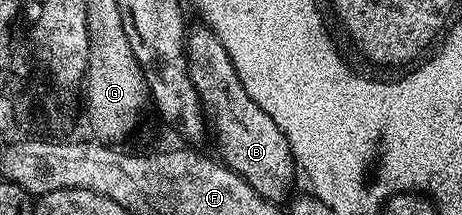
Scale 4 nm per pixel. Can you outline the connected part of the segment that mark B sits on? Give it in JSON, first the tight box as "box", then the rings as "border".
{"box":[184,21,298,191],"border":[[[203,21],[197,22],[197,27],[189,26],[184,41],[184,52],[188,62],[190,81],[194,81],[194,89],[198,93],[200,103],[204,107],[207,126],[210,128],[210,139],[216,142],[215,154],[223,164],[245,179],[256,191],[284,191],[292,183],[292,178],[298,175],[298,164],[294,158],[294,148],[288,138],[282,133],[280,126],[269,117],[265,111],[246,93],[240,84],[234,63],[218,37]]]}

